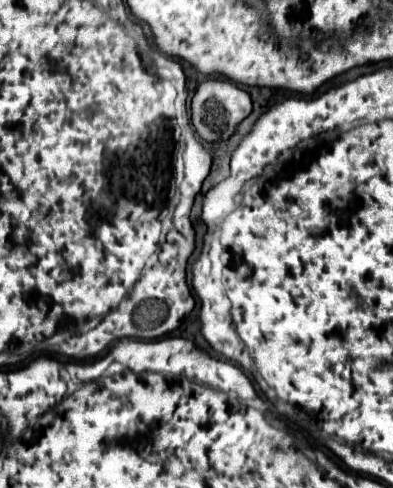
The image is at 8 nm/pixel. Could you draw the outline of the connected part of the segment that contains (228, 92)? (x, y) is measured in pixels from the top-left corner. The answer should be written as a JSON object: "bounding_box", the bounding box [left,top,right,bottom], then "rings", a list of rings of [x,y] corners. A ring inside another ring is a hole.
{"bounding_box":[190,79,252,143],"rings":[[[210,79],[196,89],[190,109],[192,109],[192,125],[200,135],[200,139],[216,143],[216,141],[228,141],[236,133],[236,127],[252,113],[252,99],[244,89],[240,89],[230,81]]]}

